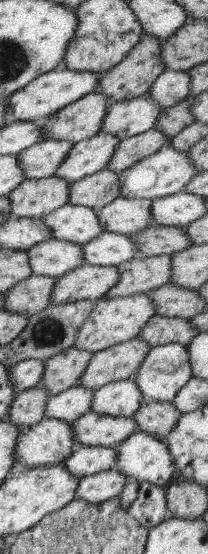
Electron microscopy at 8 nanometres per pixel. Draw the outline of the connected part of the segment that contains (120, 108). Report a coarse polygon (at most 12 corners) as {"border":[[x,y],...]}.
{"border":[[147,94],[111,102],[100,131],[122,140],[149,131],[163,109]]}

